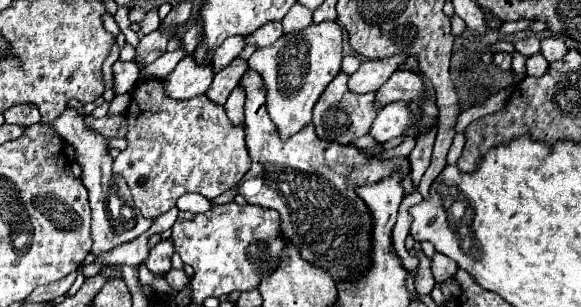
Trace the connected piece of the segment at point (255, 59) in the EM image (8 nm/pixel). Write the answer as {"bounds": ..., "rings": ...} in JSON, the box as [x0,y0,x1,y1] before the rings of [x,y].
{"bounds":[248,22,342,140],"rings":[[[336,22],[312,24],[298,34],[284,34],[272,46],[256,50],[248,66],[256,70],[266,84],[266,104],[272,122],[282,140],[288,140],[312,122],[312,110],[324,88],[336,78],[342,62],[342,30]]]}

